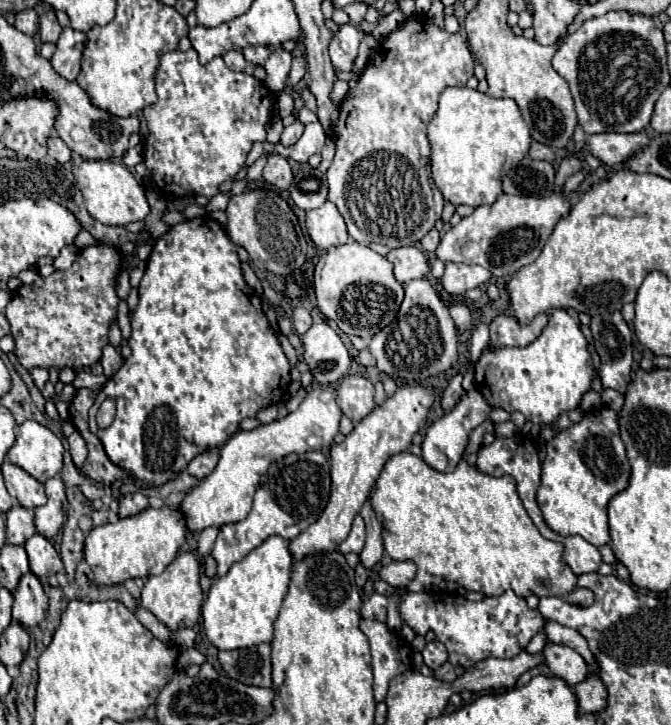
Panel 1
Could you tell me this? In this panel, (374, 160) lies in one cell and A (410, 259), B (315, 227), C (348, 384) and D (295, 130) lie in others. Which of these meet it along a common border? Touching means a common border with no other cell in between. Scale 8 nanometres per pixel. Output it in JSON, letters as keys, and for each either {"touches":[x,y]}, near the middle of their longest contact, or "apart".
{"A":{"touches":[404,246]},"B":{"touches":[341,216]},"C":"apart","D":"apart"}

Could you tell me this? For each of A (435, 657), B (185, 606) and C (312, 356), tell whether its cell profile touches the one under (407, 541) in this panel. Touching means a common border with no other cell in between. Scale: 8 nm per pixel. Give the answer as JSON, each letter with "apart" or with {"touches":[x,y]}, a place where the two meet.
{"A":"apart","B":"apart","C":"apart"}

